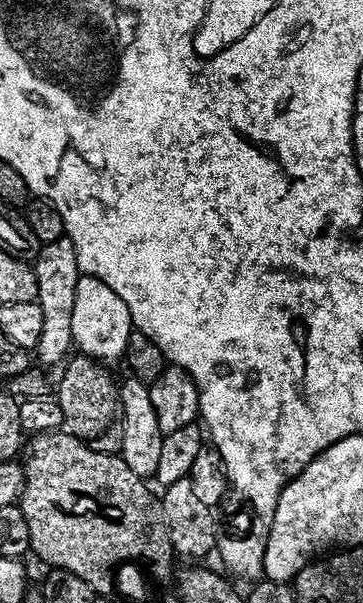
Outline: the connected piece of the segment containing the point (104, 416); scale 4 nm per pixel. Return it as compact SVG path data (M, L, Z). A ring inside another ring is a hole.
M86 354L73 357L65 364L67 367L56 383L56 400L61 409L63 426L93 450L119 454L123 443L123 417L117 382L114 383L107 370L109 368L93 357Z

